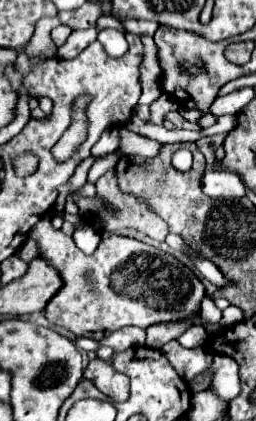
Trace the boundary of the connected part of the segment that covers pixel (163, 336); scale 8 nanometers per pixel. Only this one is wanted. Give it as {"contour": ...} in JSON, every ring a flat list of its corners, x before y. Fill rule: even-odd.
{"contour":[[156,324,146,330,146,344,144,346,160,350,164,346,164,342,176,340,186,328,188,328,188,324]]}

